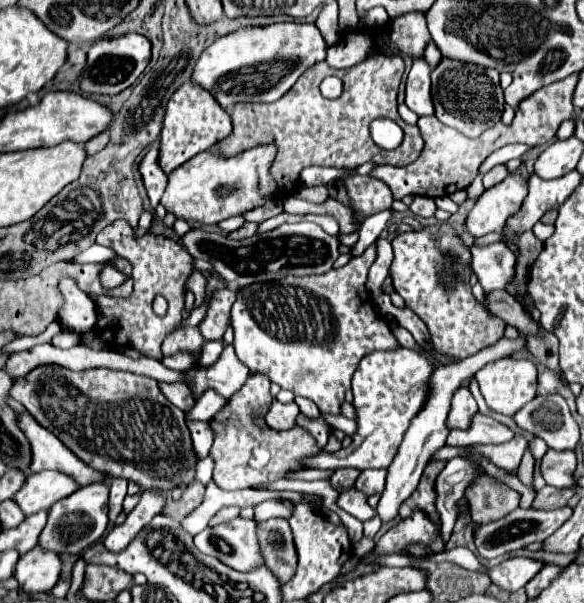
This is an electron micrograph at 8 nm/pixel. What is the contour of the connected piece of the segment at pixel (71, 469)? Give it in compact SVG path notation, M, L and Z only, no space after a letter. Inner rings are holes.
M19 412L17 414L17 428L25 434L25 438L31 444L31 472L41 472L41 470L61 470L65 474L77 476L81 486L87 486L89 482L105 482L105 474L85 466L75 454L69 454L65 450L65 444L59 442L55 434L45 430L43 426L37 424L37 420L29 412Z

